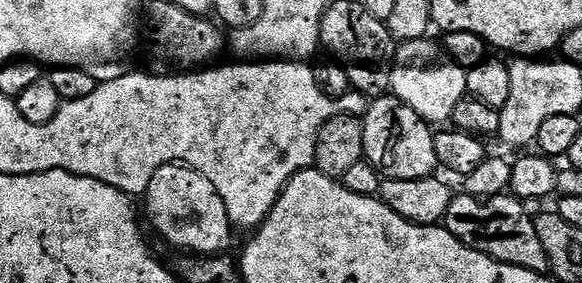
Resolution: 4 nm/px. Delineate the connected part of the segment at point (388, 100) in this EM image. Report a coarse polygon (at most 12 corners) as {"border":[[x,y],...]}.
{"border":[[379,96],[362,115],[366,161],[384,179],[436,173],[432,127]]}

